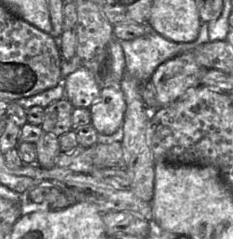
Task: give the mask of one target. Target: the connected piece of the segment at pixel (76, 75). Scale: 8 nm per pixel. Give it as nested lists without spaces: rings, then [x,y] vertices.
[[[85,67],[68,73],[62,81],[67,98],[74,108],[89,108],[98,99],[101,87]]]

